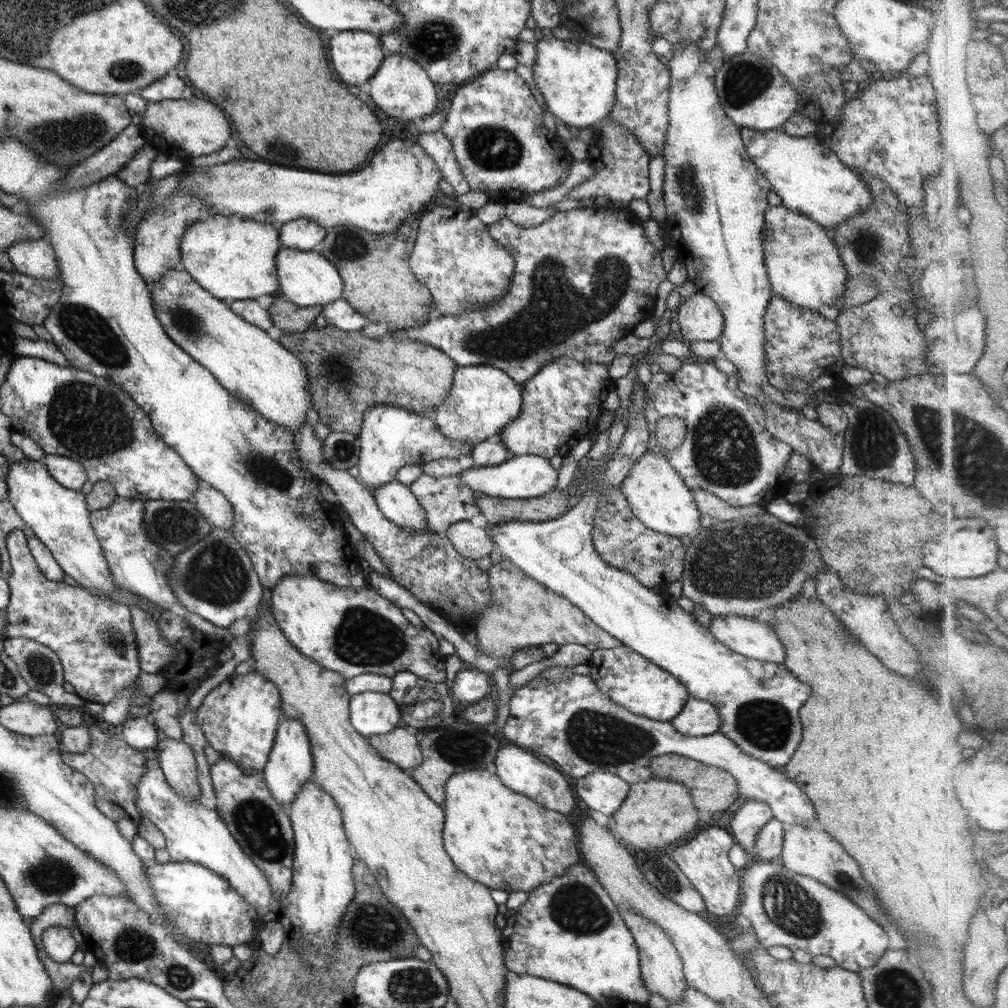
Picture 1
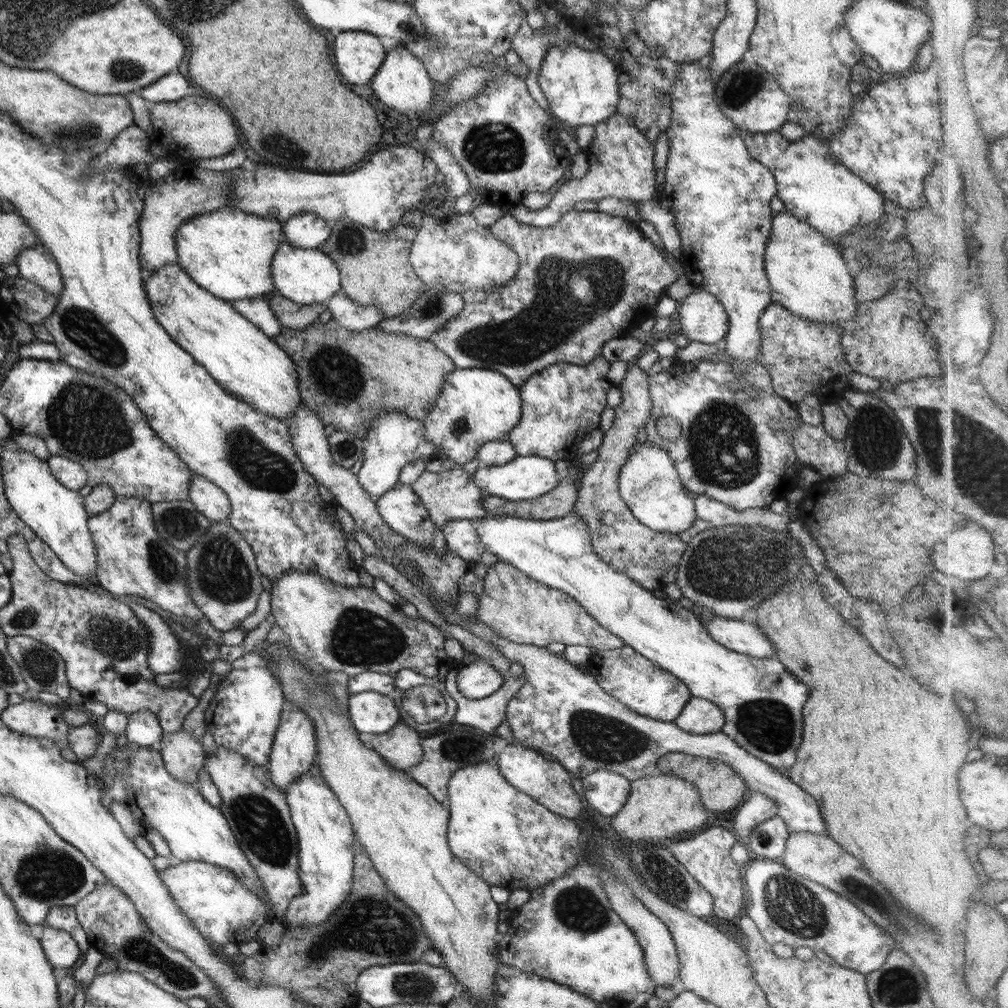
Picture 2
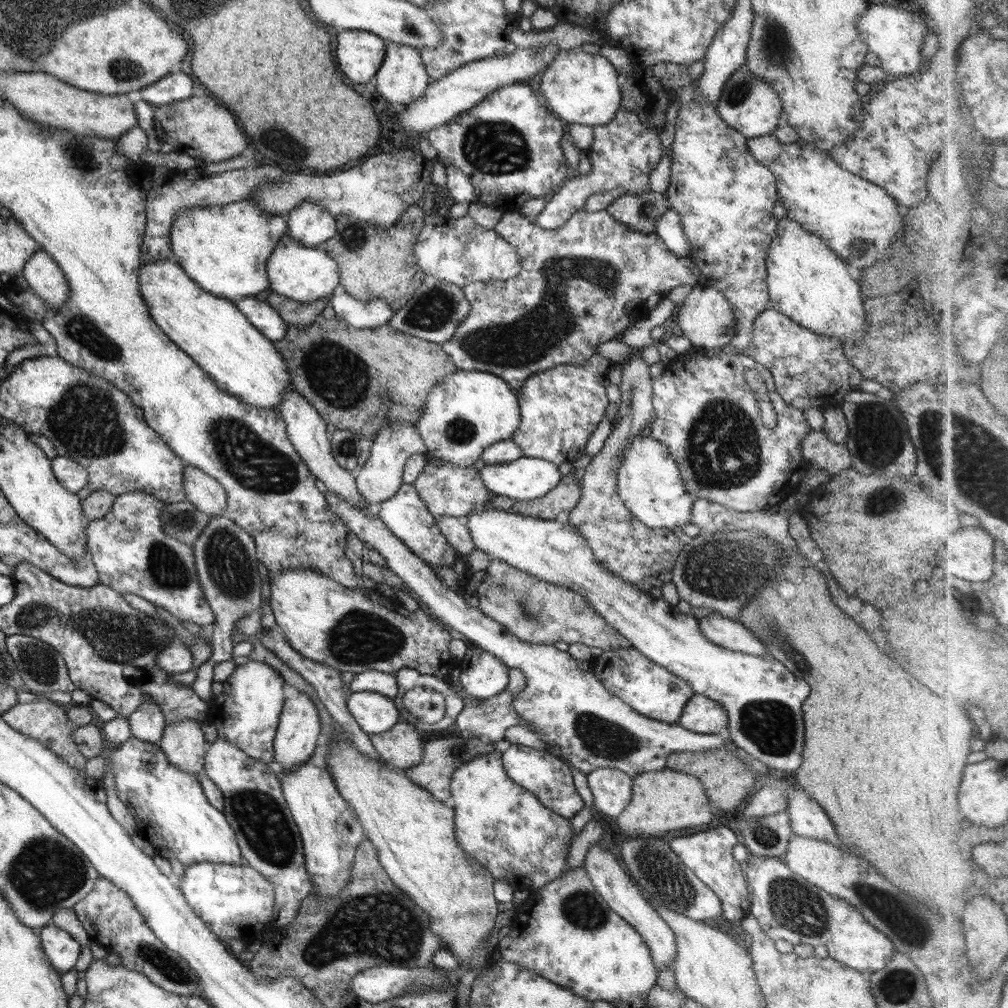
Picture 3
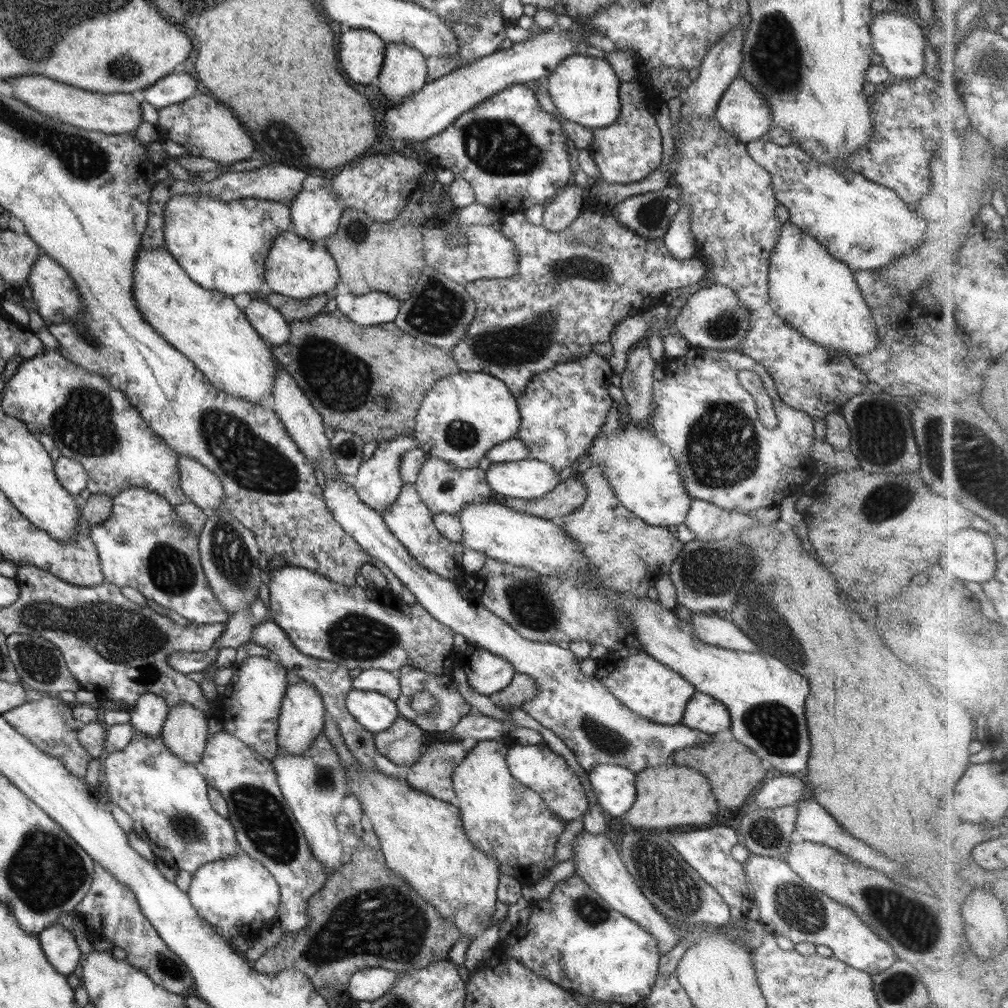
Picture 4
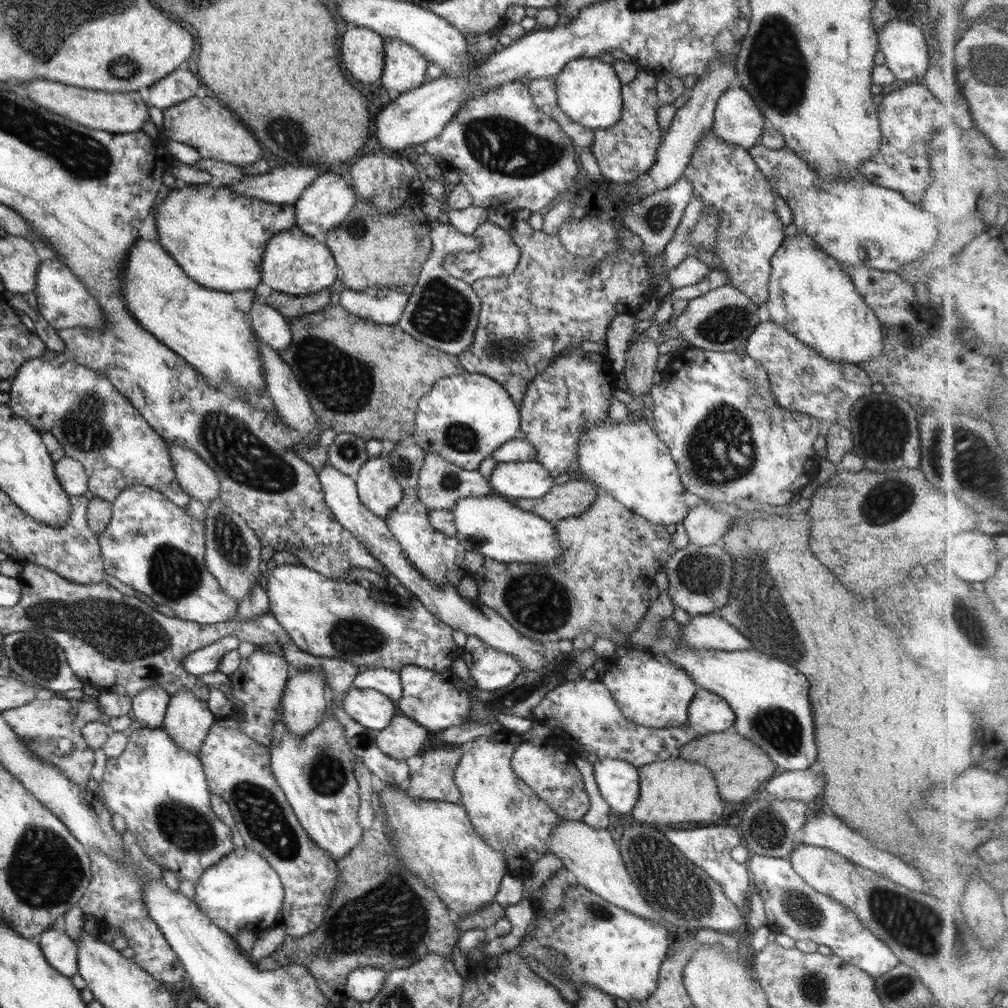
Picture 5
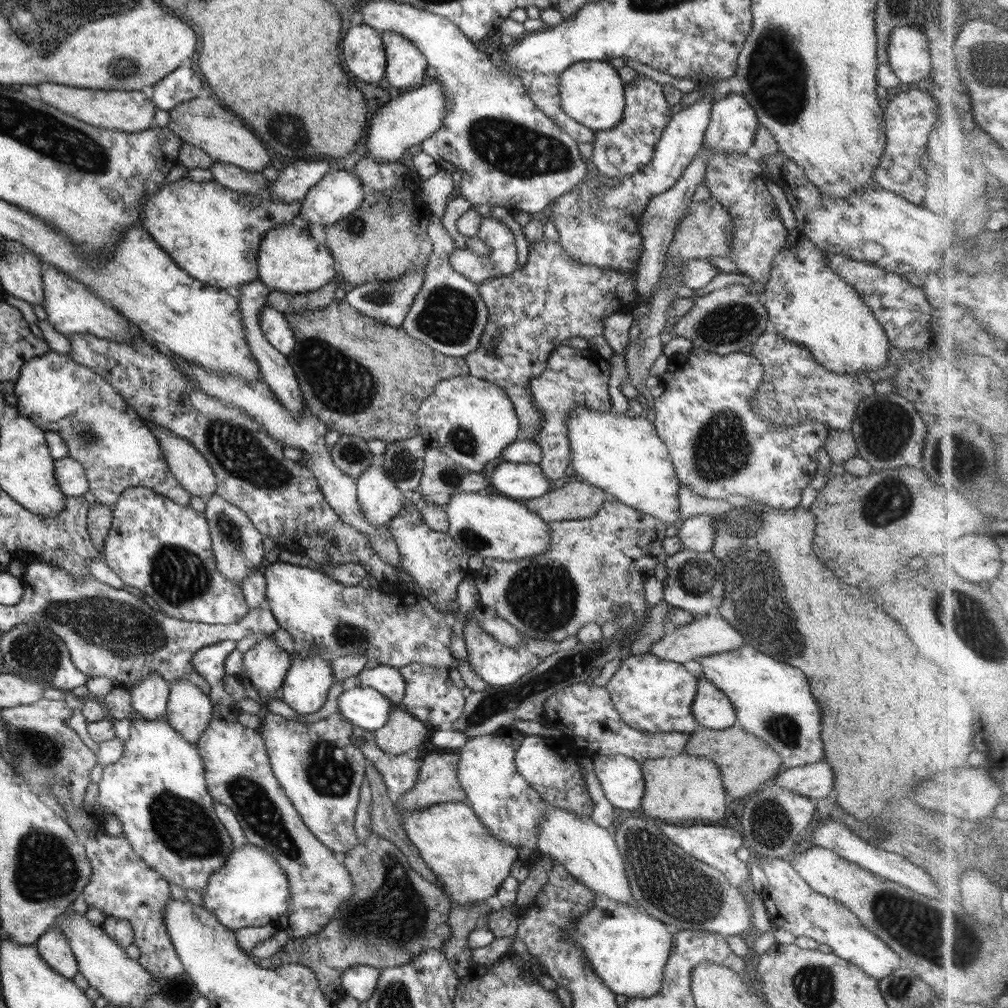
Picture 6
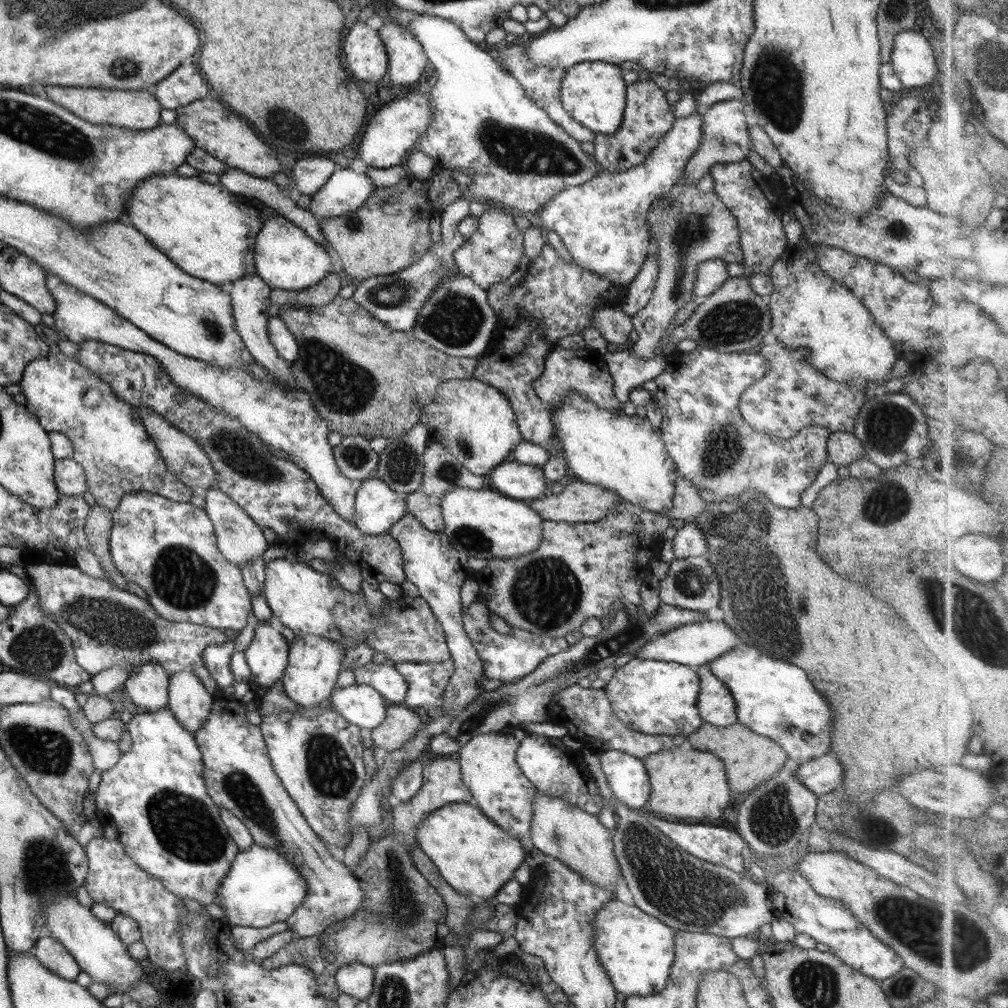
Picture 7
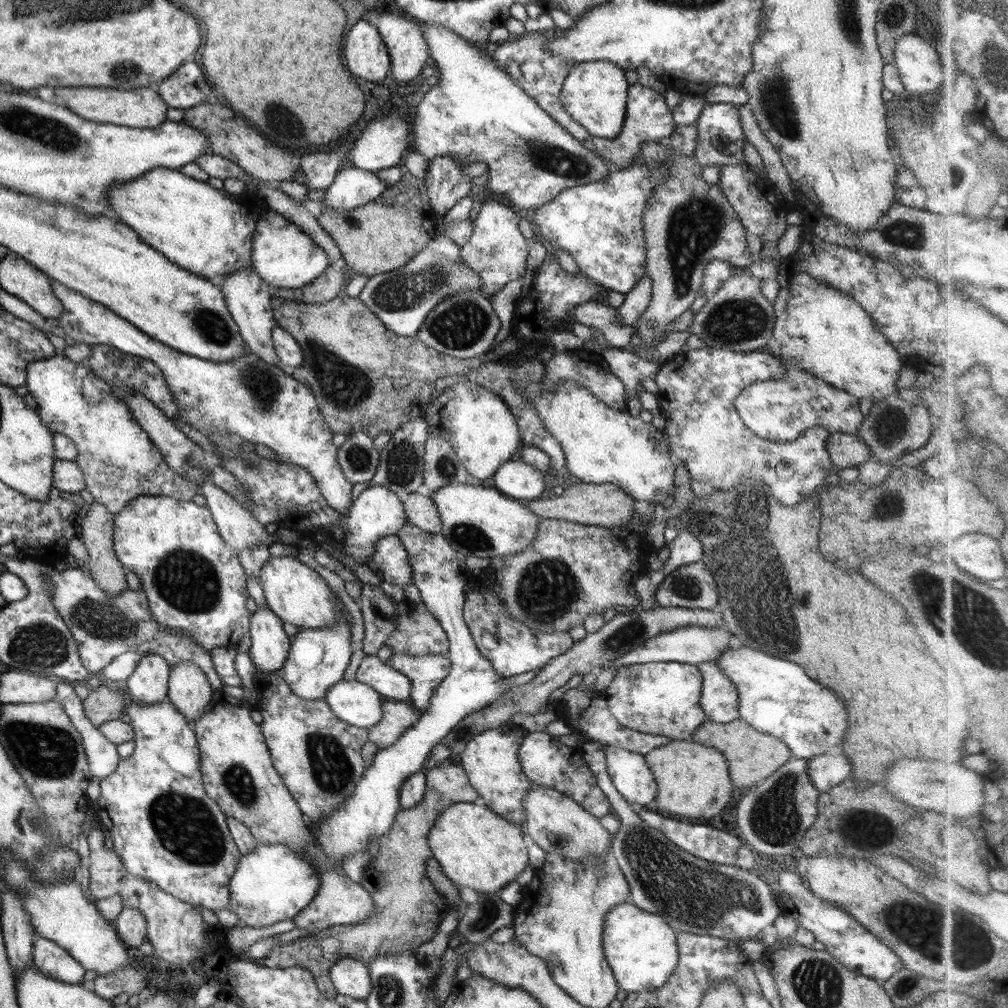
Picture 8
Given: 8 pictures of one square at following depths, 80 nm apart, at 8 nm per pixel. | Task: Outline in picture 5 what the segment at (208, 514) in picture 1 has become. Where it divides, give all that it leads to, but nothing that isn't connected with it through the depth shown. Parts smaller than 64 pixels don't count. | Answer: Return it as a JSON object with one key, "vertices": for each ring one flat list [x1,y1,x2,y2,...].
{"vertices":[[169,444,171,461,180,488,194,500,211,503,220,495,219,476,194,451]]}

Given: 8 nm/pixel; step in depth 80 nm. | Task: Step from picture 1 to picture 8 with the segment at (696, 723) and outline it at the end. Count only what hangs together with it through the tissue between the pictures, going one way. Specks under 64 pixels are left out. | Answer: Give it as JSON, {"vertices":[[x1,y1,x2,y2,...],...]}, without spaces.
{"vertices":[[717,658,697,665,702,677,699,705,708,719,728,724,739,718,739,696,731,678,719,668]]}

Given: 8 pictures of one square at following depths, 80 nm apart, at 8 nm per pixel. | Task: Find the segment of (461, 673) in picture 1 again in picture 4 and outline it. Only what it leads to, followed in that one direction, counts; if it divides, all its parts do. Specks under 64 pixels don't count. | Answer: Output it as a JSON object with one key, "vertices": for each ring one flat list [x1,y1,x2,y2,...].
{"vertices":[[468,642,466,651,460,655,458,666,478,694,490,697,506,688,513,679,514,667,507,660,479,647,476,642]]}

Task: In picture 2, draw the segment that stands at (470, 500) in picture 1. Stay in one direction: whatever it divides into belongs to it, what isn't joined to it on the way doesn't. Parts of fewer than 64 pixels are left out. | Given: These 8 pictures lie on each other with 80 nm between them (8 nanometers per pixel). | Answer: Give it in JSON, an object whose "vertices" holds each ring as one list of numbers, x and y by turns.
{"vertices":[[455,467,440,473,426,470,411,485,412,491,426,507,432,522,438,528,442,528,449,520,469,520,476,528,477,522,487,516,481,503,487,497,486,493,476,486,472,475]]}

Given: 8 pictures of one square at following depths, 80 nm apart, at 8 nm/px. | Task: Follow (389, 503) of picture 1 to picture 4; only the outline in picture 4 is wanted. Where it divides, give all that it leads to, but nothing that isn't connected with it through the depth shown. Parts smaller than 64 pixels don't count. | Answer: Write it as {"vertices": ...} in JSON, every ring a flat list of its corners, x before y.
{"vertices":[[402,484,402,492,391,505,388,505,382,512,383,521,394,533,394,536,413,554,418,562,428,567,432,572,442,575,447,579,455,580,458,576,464,576,465,572,460,564,465,546,460,542,448,540,435,527,432,511,426,503,420,499,412,484]]}

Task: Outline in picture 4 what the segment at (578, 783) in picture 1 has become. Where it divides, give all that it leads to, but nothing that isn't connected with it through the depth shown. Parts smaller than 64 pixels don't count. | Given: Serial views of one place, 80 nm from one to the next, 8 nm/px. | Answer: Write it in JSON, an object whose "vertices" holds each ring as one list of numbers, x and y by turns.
{"vertices":[[599,764,587,773,597,802,613,817,621,817,634,804,635,773,619,764]]}

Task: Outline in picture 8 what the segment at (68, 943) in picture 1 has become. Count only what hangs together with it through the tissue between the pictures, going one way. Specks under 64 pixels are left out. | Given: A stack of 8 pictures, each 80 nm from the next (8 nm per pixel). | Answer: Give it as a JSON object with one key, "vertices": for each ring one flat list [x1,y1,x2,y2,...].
{"vertices":[[39,934,34,945,34,965,38,970,56,980,82,985,86,969,67,949]]}

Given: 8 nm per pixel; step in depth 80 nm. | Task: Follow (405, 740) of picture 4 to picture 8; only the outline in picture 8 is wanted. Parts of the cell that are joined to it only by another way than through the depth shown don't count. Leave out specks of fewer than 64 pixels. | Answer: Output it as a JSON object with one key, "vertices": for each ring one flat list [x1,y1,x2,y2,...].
{"vertices":[[382,699,381,719,378,724,368,728,369,741,379,749,388,748,419,719,419,711,410,702]]}

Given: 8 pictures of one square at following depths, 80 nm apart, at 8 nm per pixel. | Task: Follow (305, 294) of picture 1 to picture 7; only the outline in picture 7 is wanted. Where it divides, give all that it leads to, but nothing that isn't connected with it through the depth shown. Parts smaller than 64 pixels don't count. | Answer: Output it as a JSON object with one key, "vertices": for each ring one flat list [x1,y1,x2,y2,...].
{"vertices":[[282,215,269,216,255,240,256,274,272,289,298,291,316,286,334,270,328,251]]}

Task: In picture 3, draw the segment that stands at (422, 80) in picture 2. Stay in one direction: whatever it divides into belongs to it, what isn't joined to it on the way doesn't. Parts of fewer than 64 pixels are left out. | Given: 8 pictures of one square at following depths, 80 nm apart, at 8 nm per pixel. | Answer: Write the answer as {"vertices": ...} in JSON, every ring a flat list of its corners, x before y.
{"vertices":[[386,42,385,57,374,80,378,94,384,96,390,104,400,105,401,109,422,98,432,82,417,49,392,42]]}

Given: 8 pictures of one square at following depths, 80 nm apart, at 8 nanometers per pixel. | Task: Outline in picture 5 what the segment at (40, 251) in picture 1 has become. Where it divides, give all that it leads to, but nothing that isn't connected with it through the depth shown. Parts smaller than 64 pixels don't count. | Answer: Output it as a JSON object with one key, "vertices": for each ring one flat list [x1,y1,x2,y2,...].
{"vertices":[[45,254,37,272,36,300,38,312,55,329,84,327,100,330,107,318,103,315,97,300,86,290,86,285,60,259]]}

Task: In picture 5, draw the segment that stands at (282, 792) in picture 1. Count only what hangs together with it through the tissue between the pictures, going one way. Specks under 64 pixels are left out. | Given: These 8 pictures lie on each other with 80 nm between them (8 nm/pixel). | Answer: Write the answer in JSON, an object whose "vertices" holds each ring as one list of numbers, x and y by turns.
{"vertices":[[319,668,298,671,296,677,287,679,280,717,289,732,304,736,323,721,328,688]]}

